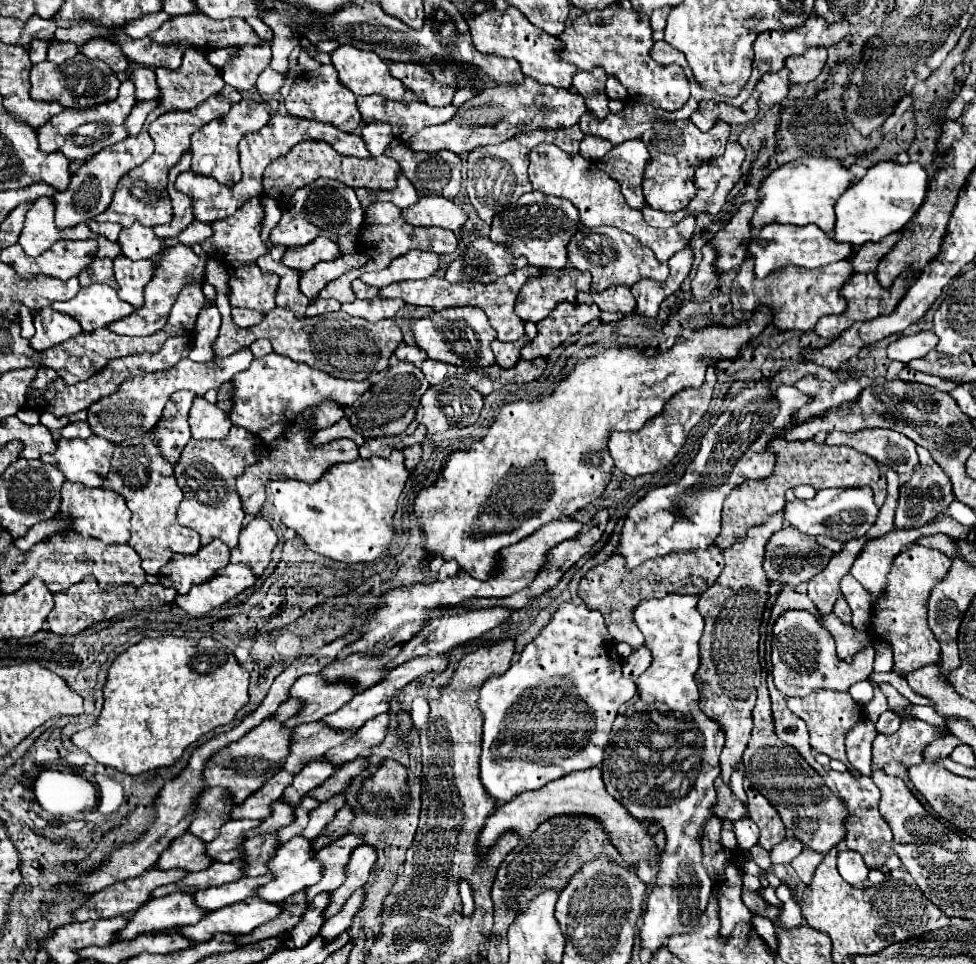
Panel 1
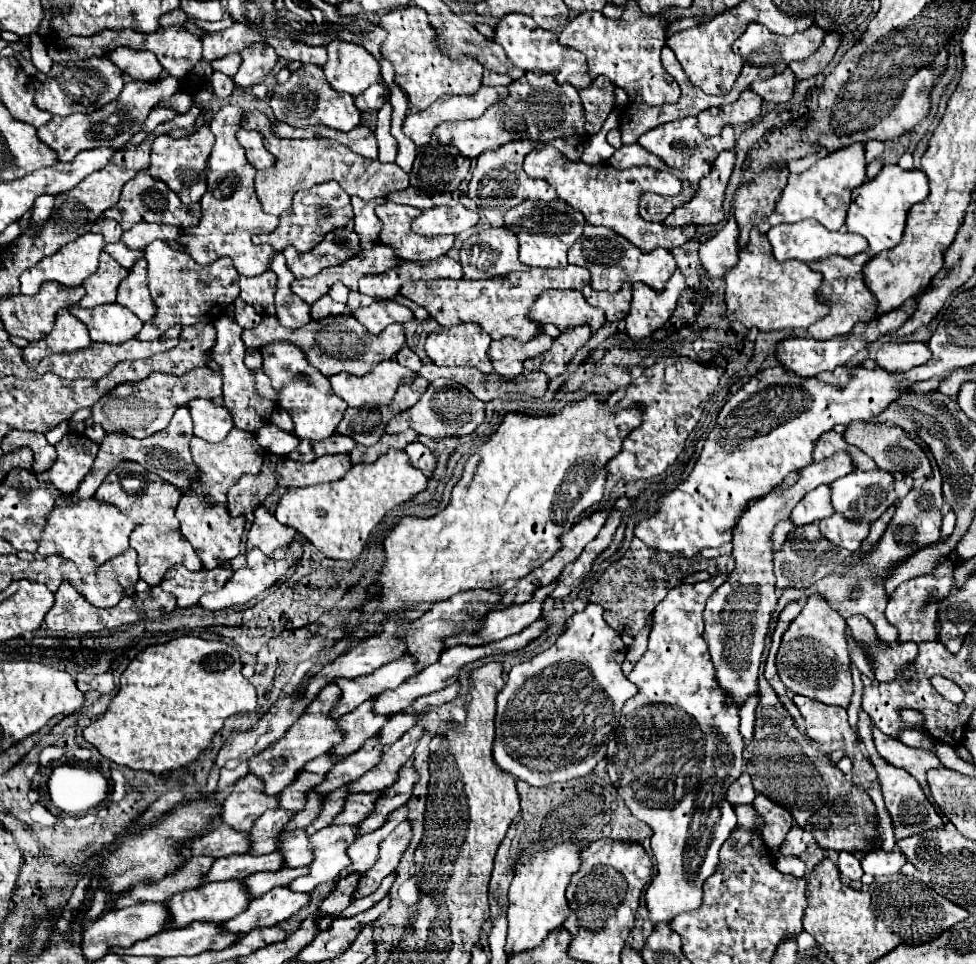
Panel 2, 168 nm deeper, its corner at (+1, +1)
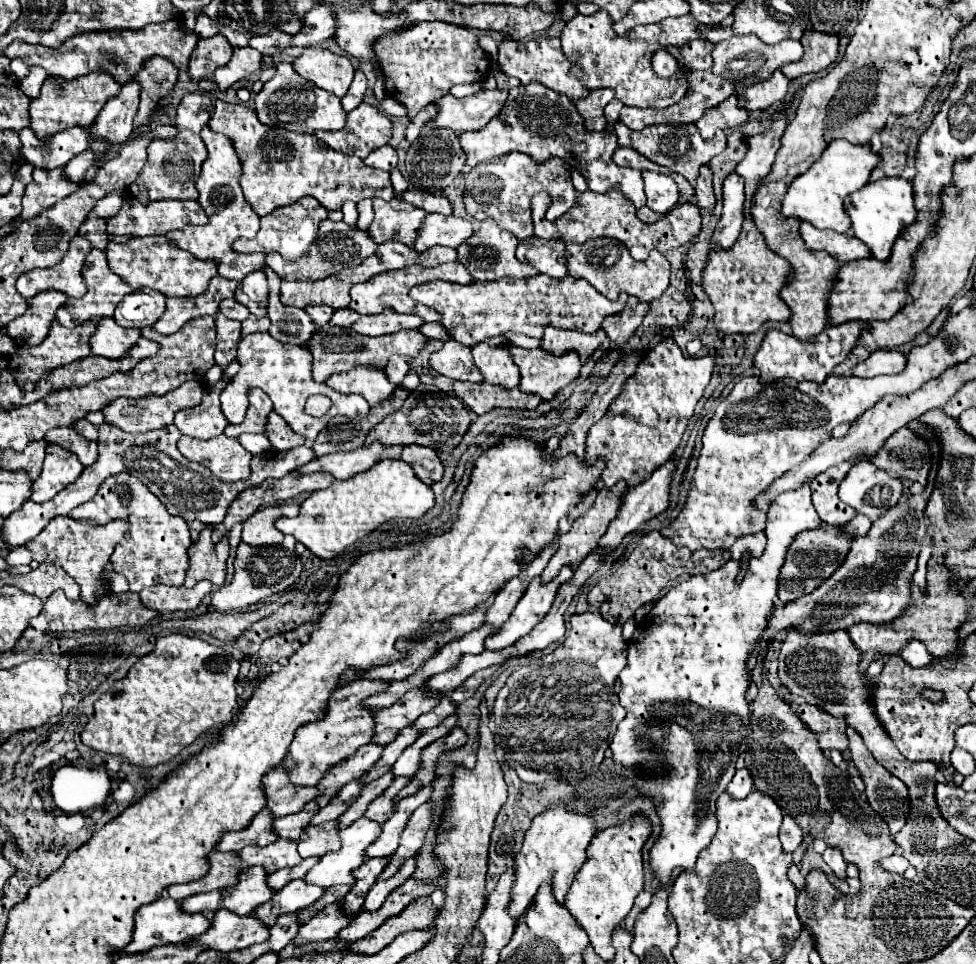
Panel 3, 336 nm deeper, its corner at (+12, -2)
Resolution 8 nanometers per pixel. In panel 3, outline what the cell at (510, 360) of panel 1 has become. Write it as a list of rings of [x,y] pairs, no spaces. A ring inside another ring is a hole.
[[[504,336],[488,338],[472,348],[474,362],[484,376],[484,382],[504,388],[516,388],[520,382],[520,368],[510,354],[512,342]]]

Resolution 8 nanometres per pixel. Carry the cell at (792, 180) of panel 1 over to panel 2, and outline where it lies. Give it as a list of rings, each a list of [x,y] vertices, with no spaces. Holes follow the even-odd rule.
[[[853,143],[845,149],[821,157],[811,169],[789,175],[789,183],[777,203],[777,213],[783,215],[785,223],[797,223],[801,219],[817,219],[829,231],[839,231],[847,217],[847,207],[851,203],[851,191],[867,179],[867,161],[863,143]]]

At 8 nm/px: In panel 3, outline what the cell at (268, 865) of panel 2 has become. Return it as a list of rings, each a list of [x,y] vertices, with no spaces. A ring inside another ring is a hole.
[[[278,840],[270,846],[246,846],[238,850],[238,858],[242,860],[244,866],[262,866],[266,874],[272,874],[280,868],[292,868],[296,866],[302,858],[296,852],[296,842],[294,840]]]

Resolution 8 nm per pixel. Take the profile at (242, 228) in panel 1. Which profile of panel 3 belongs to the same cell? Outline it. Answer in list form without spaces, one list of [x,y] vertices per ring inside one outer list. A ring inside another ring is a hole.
[[[210,126],[202,128],[202,140],[208,148],[208,158],[202,164],[202,174],[196,184],[198,188],[198,204],[208,216],[206,226],[186,226],[184,230],[172,230],[170,234],[164,234],[174,246],[180,250],[190,252],[194,258],[200,260],[214,260],[218,266],[218,274],[240,282],[246,274],[262,270],[266,266],[266,256],[262,252],[256,254],[240,254],[232,250],[232,242],[240,236],[254,238],[260,226],[260,218],[254,214],[254,210],[244,200],[242,188],[240,188],[240,172],[242,164],[238,158],[238,152],[232,144],[232,140],[224,134],[218,134],[214,130],[208,130]]]

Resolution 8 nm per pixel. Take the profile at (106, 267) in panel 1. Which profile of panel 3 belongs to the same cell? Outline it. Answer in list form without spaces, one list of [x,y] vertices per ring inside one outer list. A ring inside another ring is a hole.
[[[92,248],[90,254],[86,256],[84,260],[84,270],[82,270],[82,276],[84,276],[84,282],[86,282],[86,288],[88,292],[78,300],[78,298],[68,298],[66,304],[62,304],[56,312],[56,320],[66,326],[66,328],[72,328],[72,326],[78,326],[86,320],[96,320],[96,318],[102,318],[102,316],[112,316],[114,314],[114,308],[120,304],[120,300],[132,292],[132,288],[118,276],[114,274],[108,264],[106,264],[106,256],[102,250],[96,250]]]

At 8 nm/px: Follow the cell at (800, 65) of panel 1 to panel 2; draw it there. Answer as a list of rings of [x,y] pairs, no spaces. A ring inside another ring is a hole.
[[[827,33],[821,47],[811,57],[807,57],[803,61],[793,61],[789,65],[795,71],[795,77],[801,81],[801,79],[809,79],[809,77],[815,77],[817,73],[821,73],[833,59],[839,43],[841,43],[839,33]]]

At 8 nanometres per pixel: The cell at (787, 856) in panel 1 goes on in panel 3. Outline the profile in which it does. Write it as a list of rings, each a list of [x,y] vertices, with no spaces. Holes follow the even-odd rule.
[[[786,814],[782,828],[780,828],[780,842],[782,842],[782,850],[784,852],[794,852],[800,842],[804,838],[804,832],[800,830],[800,826],[796,826],[796,822],[792,822],[792,818]]]

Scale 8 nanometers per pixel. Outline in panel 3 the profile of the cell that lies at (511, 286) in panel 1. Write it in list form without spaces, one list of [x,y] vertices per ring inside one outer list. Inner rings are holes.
[[[536,274],[524,280],[500,278],[494,282],[474,284],[432,280],[414,286],[410,290],[410,298],[434,308],[440,314],[442,328],[450,334],[450,338],[464,346],[476,346],[478,342],[500,336],[504,332],[518,332],[530,338],[542,338],[548,324],[580,332],[596,332],[602,326],[604,318],[610,314],[618,314],[626,302],[626,294],[620,294],[616,302],[608,300],[584,278],[564,276],[556,280],[548,278],[546,274]]]

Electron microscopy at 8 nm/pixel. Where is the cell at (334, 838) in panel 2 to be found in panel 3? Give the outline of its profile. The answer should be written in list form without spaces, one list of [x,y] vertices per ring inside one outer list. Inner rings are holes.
[[[360,818],[348,828],[340,830],[340,850],[324,854],[318,860],[318,864],[312,870],[308,870],[304,882],[322,888],[352,884],[352,870],[364,862],[362,852],[368,846],[368,842],[376,840],[376,834],[380,834],[380,824],[368,818]]]

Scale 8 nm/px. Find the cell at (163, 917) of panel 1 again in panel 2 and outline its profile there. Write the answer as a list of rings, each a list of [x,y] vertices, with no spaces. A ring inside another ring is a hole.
[[[231,879],[231,881],[217,881],[217,883],[205,883],[193,891],[183,891],[177,893],[169,903],[169,911],[171,911],[171,927],[187,927],[193,921],[227,921],[233,919],[235,915],[243,913],[247,909],[247,903],[251,901],[251,895],[247,895],[247,887],[243,887],[243,881],[239,879]]]

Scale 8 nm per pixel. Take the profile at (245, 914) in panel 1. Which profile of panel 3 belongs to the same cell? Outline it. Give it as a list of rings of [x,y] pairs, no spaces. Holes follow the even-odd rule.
[[[292,880],[282,890],[274,892],[274,896],[268,902],[256,906],[250,916],[254,916],[256,920],[260,920],[268,928],[272,928],[276,924],[278,916],[292,914],[296,910],[310,906],[316,898],[320,898],[322,892],[324,892],[324,888],[308,886],[302,880]]]

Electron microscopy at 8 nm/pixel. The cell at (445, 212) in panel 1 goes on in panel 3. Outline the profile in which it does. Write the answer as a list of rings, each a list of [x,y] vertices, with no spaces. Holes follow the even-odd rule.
[[[428,214],[422,228],[418,230],[414,250],[426,252],[434,244],[456,248],[460,242],[468,240],[472,236],[472,224],[466,218],[460,216],[440,216],[440,214]]]

